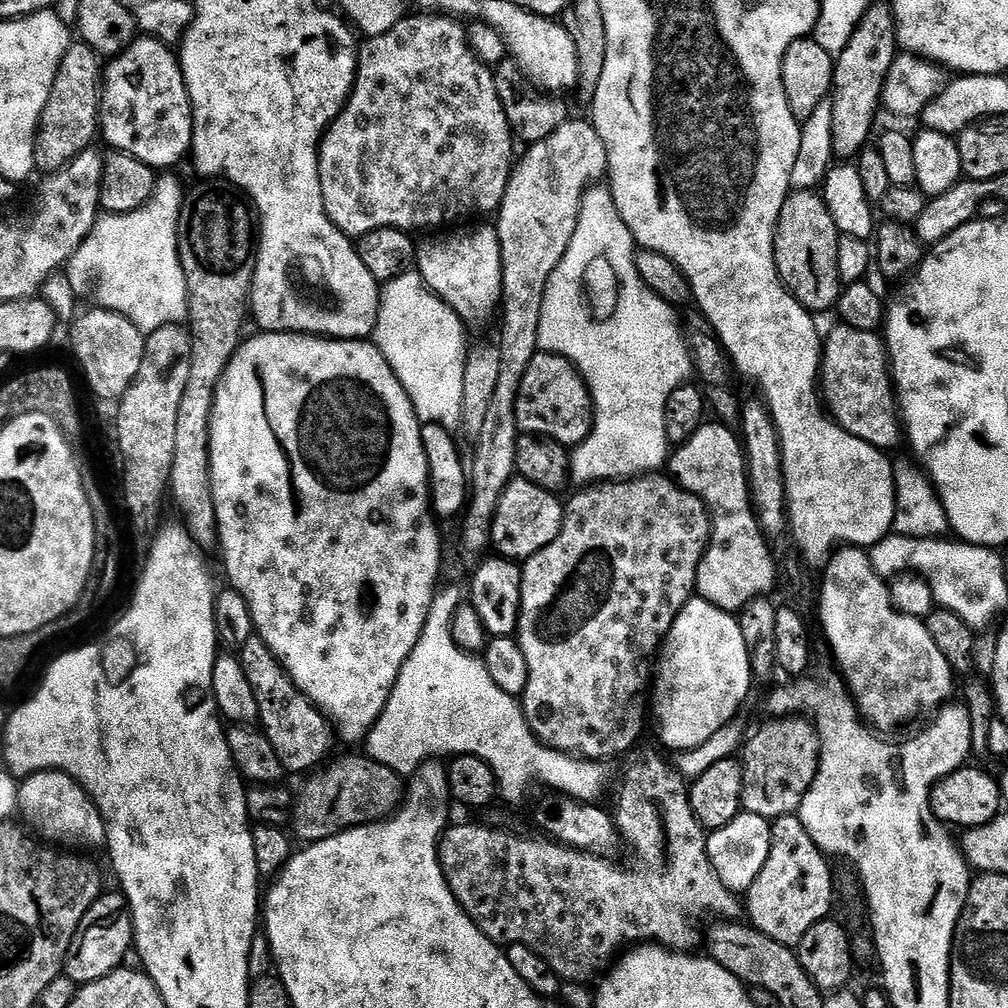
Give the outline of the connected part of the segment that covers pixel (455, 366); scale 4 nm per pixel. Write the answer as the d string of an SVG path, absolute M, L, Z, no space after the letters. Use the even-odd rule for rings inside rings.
M419 271L403 272L383 285L374 343L386 362L390 362L421 421L439 425L444 430L452 430L450 428L455 424L457 427L464 419L464 331L464 321L445 300L440 300L425 286ZM398 320L400 326L397 329L395 324Z

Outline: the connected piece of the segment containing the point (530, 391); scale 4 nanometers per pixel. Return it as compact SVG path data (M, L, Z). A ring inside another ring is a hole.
M537 351L536 355L530 358L516 391L515 427L526 436L545 436L559 444L575 446L592 432L593 419L592 392L588 389L587 382L580 377L580 371L557 352Z

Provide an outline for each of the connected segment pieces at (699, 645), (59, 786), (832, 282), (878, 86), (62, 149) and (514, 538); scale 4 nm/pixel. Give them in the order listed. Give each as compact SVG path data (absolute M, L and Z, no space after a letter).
M688 600L686 606L682 606L678 618L674 618L674 626L669 630L668 639L658 653L654 664L654 679L650 684L650 708L653 713L656 711L661 742L668 748L677 748L680 754L700 750L696 748L702 747L711 736L718 735L735 718L752 684L754 677L739 619L708 600Z
M49 770L23 777L18 788L18 808L21 813L24 811L25 818L32 823L31 831L41 841L51 842L56 846L71 846L76 850L96 848L99 844L101 847L105 843L104 820L100 811L77 780L73 780L65 772Z
M793 191L782 206L774 234L774 262L780 280L804 309L813 314L837 307L842 285L838 274L838 242L841 234L819 191Z
M873 2L865 16L858 22L850 42L835 57L836 97L830 100L832 109L832 129L834 130L833 153L841 161L848 162L864 148L864 143L872 136L872 123L876 111L881 111L884 78L898 55L896 39L896 19L891 3Z
M73 42L68 46L68 52L62 58L62 62L58 66L58 74L54 78L54 86L50 90L50 98L46 98L46 106L42 110L42 118L40 125L36 128L36 166L41 173L47 174L49 172L57 172L65 168L79 152L86 151L87 148L93 147L94 141L100 132L100 98L102 95L102 57L99 52L95 52L88 44L83 42Z
M514 478L506 486L492 520L491 547L497 548L503 559L523 562L538 554L538 550L550 546L550 542L558 538L564 521L566 508L562 500L560 504L560 498L557 493L542 490L542 486L534 486L534 482Z

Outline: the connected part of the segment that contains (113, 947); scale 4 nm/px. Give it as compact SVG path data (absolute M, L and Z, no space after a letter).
M101 895L82 918L80 930L74 934L74 942L70 942L63 975L70 977L78 986L98 982L98 978L106 978L106 974L121 967L127 961L124 959L127 958L128 951L131 953L133 948L132 914L126 910L123 895Z

